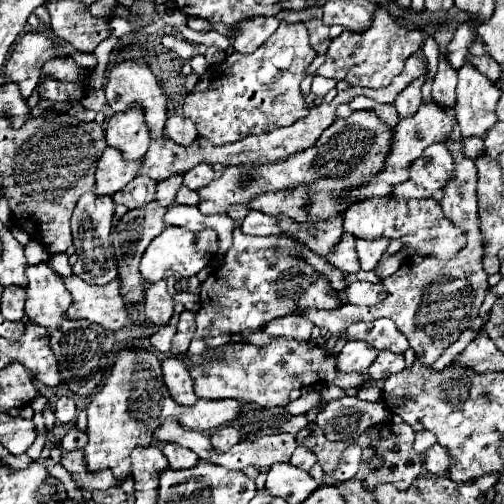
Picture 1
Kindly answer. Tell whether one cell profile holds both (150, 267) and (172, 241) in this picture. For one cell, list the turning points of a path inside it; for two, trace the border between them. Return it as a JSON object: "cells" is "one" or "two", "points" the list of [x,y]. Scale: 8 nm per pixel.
{"cells":"one","points":[[162,257]]}

